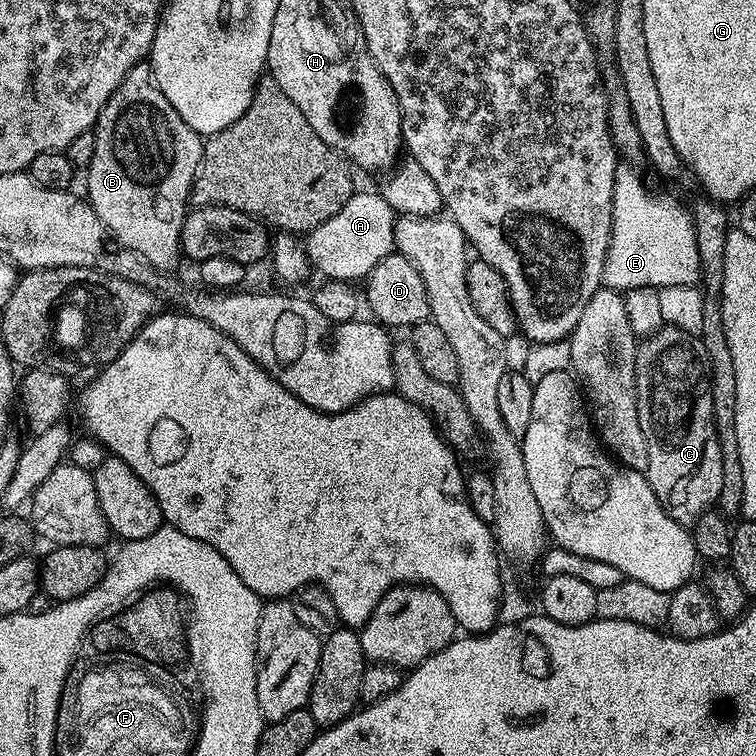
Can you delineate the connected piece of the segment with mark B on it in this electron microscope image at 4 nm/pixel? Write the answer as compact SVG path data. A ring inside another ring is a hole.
M148 62L135 64L122 78L118 90L106 102L100 117L96 119L96 145L94 158L86 170L88 176L88 192L86 199L98 218L104 223L105 229L122 246L130 246L150 262L159 272L172 270L182 260L180 235L182 222L190 211L192 183L196 173L200 171L200 154L202 137L195 132L166 102L166 94L158 90L156 79L152 73L152 65Z

